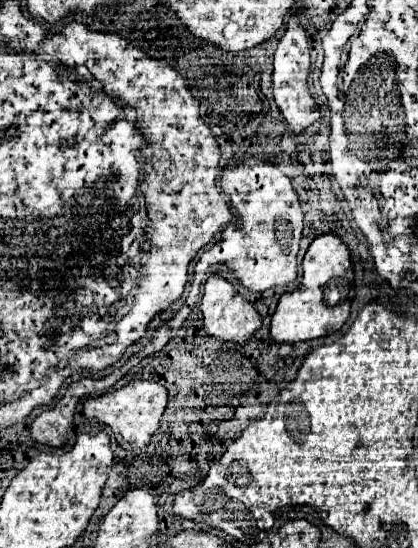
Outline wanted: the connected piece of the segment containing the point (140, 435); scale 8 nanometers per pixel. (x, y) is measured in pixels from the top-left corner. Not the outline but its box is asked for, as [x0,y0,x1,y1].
[83,381,167,447]

